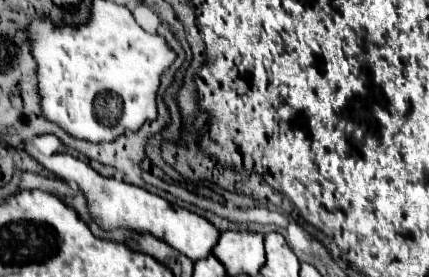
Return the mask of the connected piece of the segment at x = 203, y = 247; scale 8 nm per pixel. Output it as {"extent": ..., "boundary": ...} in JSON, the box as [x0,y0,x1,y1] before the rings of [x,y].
{"extent":[26,144,220,260],"boundary":[[[26,144],[26,150],[42,164],[46,166],[56,178],[64,178],[66,182],[78,184],[78,188],[86,194],[88,204],[90,204],[90,214],[92,218],[102,226],[102,228],[130,228],[136,232],[150,232],[156,238],[162,238],[164,242],[172,244],[178,252],[190,256],[190,260],[200,260],[202,256],[208,256],[218,242],[220,230],[208,222],[206,218],[170,204],[168,200],[140,188],[134,184],[126,184],[116,178],[104,178],[96,170],[92,170],[88,164],[82,160],[70,156],[70,154],[42,154],[36,146]]]}

